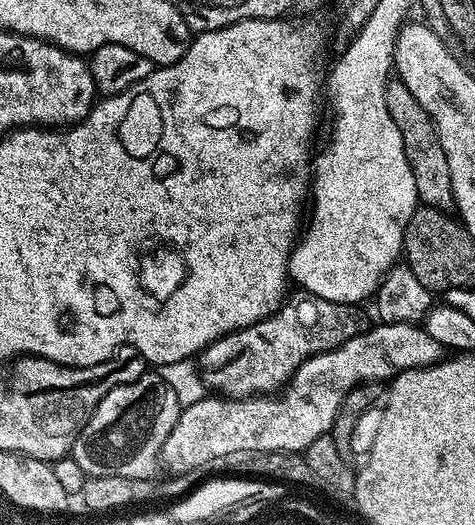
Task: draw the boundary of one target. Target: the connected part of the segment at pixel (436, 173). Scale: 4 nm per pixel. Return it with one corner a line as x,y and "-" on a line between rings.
397,77
387,80
385,109
389,109
389,117
393,117
393,125
397,125
401,133
401,145
405,145
405,157
413,169
413,185
417,185
420,204
450,208
455,198
453,181
449,177
449,161
445,161
445,149
441,149
441,141
429,113
421,109
417,97
413,97
413,93
409,93
409,89
405,89
405,85

